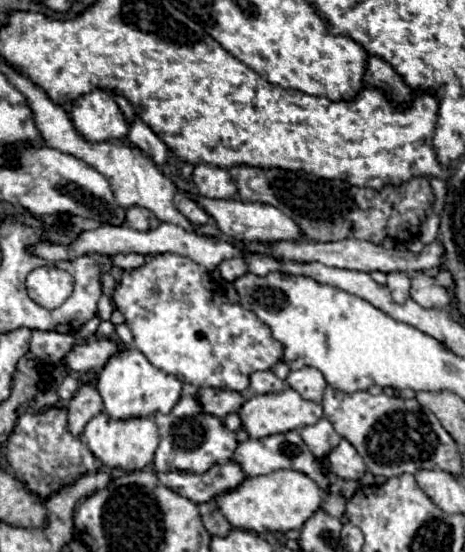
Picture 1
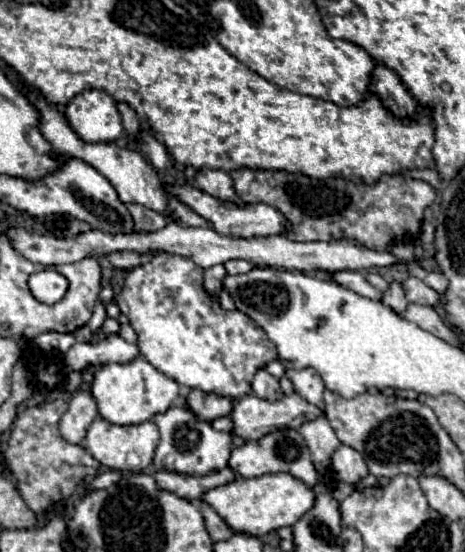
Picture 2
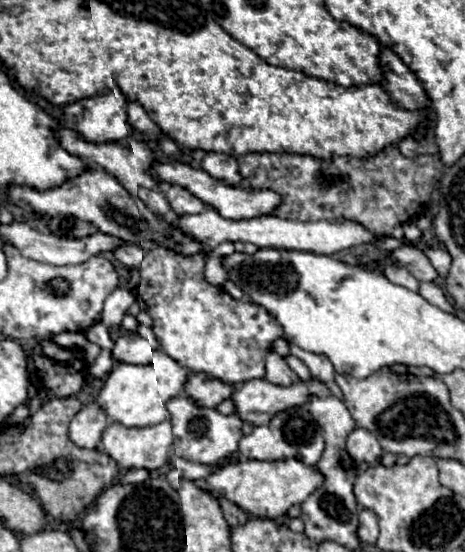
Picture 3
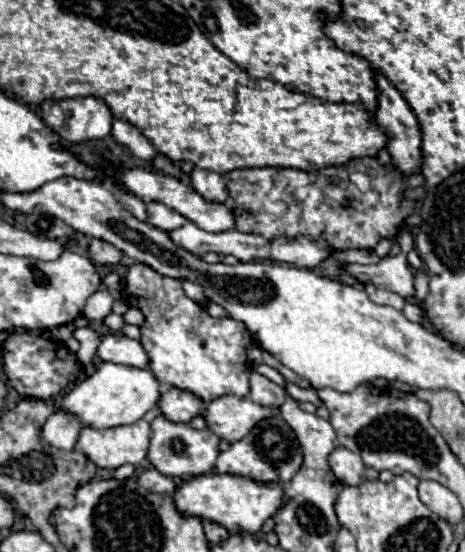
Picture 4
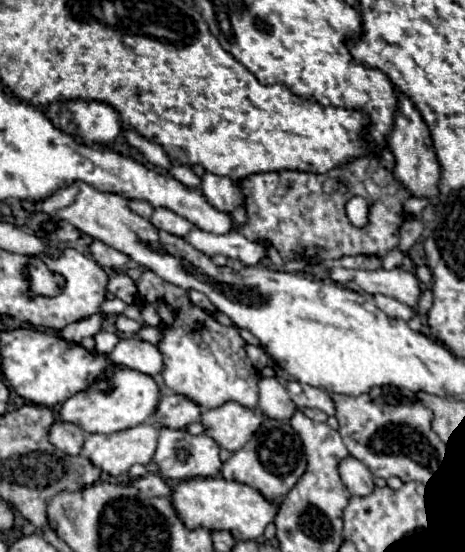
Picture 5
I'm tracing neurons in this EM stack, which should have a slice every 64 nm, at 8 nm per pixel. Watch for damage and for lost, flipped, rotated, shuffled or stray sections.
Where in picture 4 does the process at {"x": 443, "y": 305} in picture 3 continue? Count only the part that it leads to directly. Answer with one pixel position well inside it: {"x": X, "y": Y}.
{"x": 412, "y": 312}

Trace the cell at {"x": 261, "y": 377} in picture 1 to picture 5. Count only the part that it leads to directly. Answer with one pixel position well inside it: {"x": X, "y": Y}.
{"x": 275, "y": 402}

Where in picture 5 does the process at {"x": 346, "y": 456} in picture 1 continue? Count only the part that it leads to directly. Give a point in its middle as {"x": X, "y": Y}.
{"x": 358, "y": 480}

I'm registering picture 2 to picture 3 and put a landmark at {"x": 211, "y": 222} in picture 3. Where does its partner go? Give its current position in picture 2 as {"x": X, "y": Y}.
{"x": 204, "y": 239}

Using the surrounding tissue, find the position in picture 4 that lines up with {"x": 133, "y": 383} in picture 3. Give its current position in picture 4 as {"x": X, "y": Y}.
{"x": 111, "y": 382}

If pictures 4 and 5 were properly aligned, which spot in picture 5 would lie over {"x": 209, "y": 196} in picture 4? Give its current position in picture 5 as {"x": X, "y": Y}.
{"x": 219, "y": 201}

